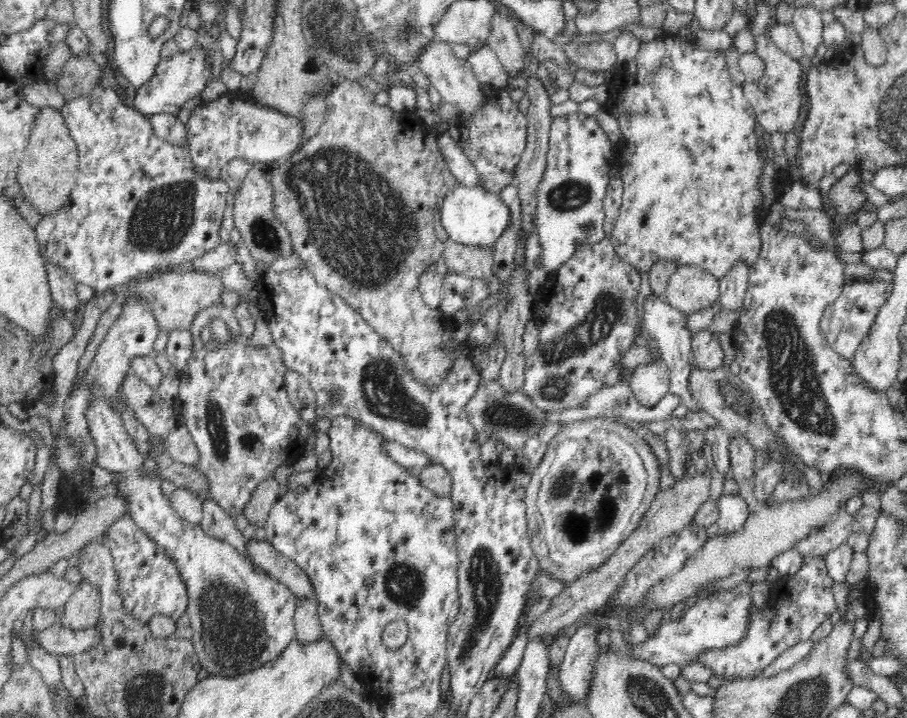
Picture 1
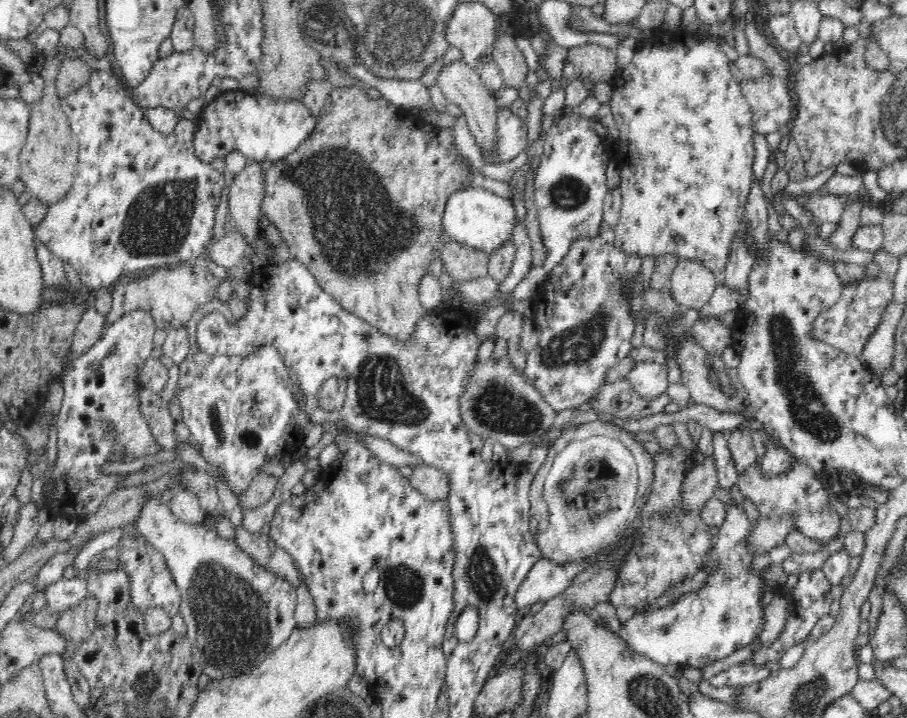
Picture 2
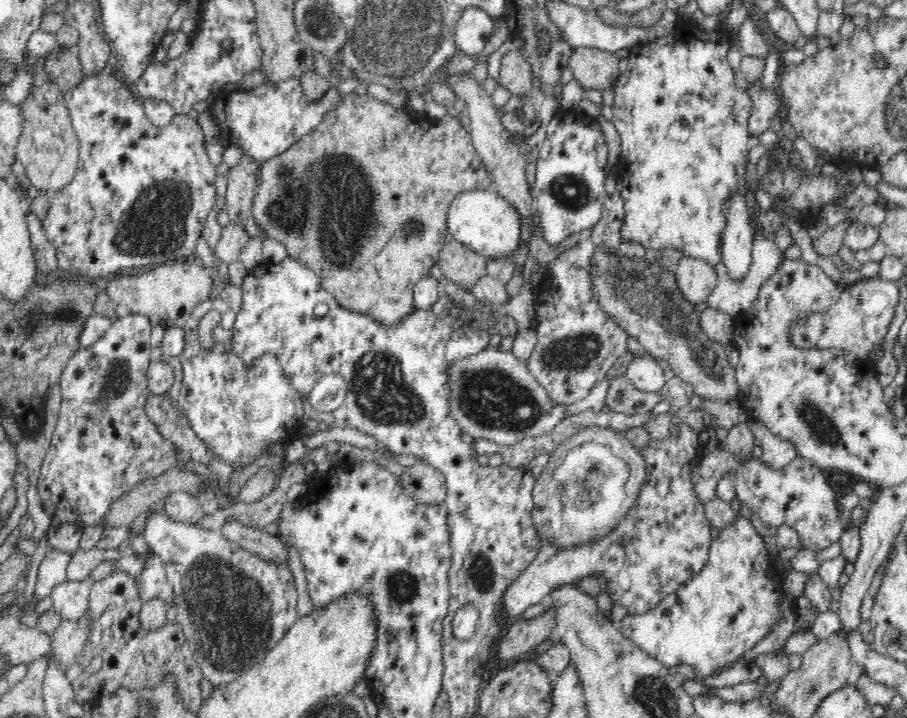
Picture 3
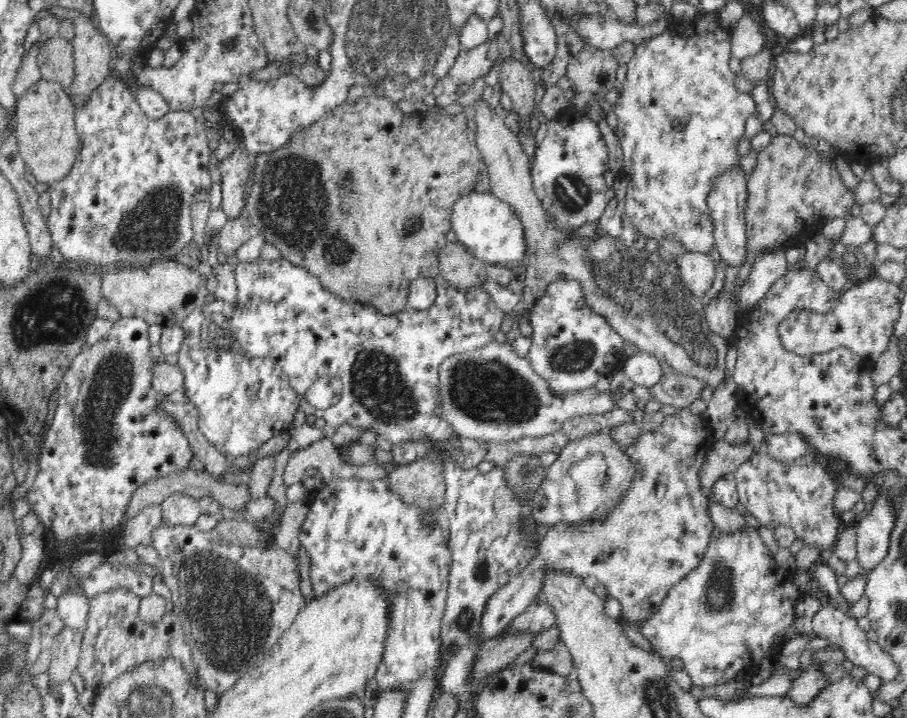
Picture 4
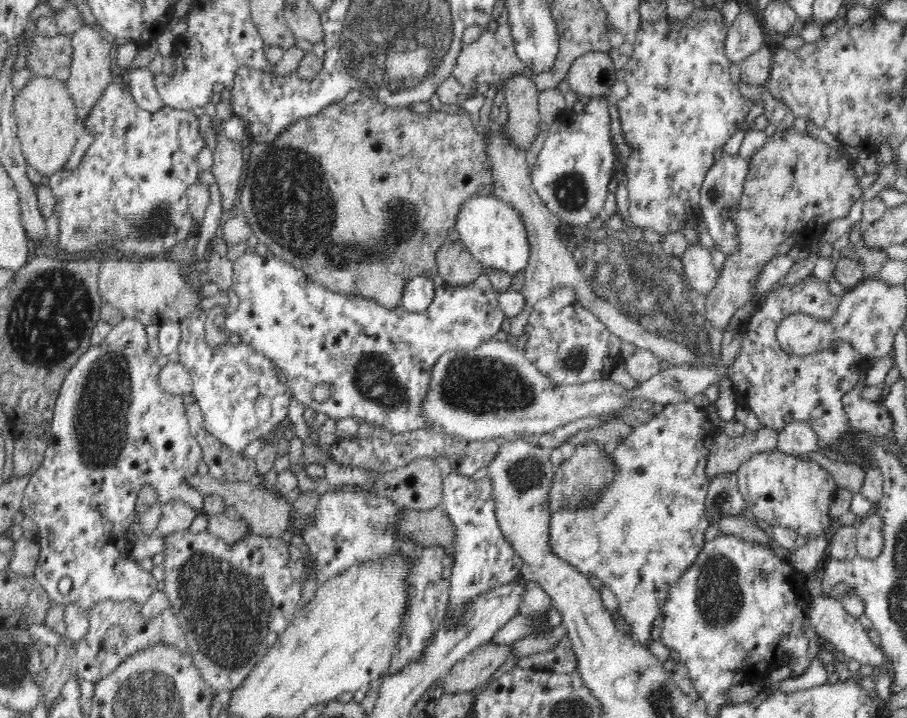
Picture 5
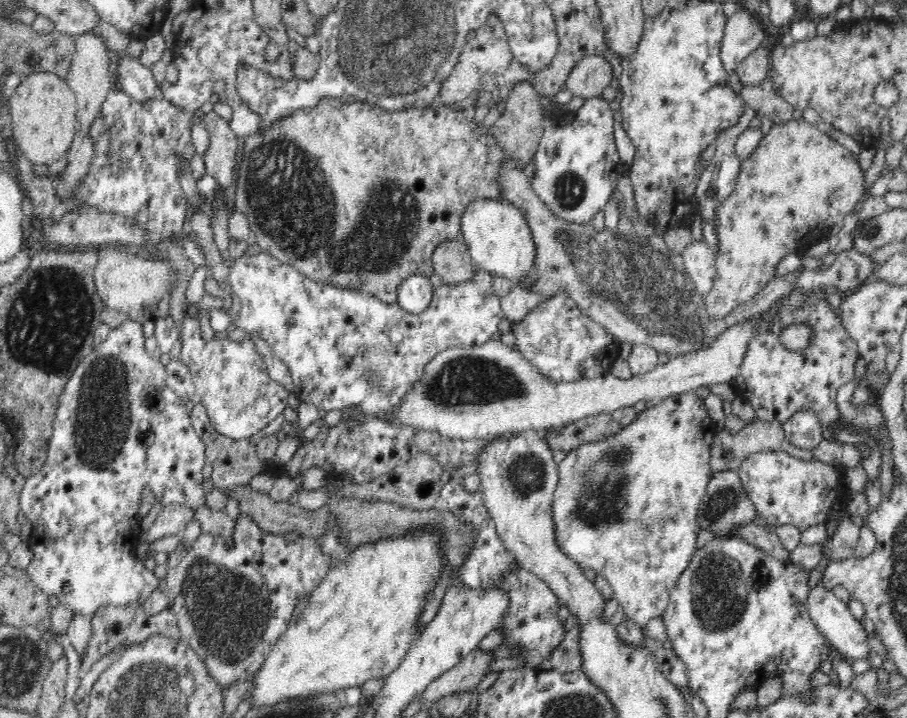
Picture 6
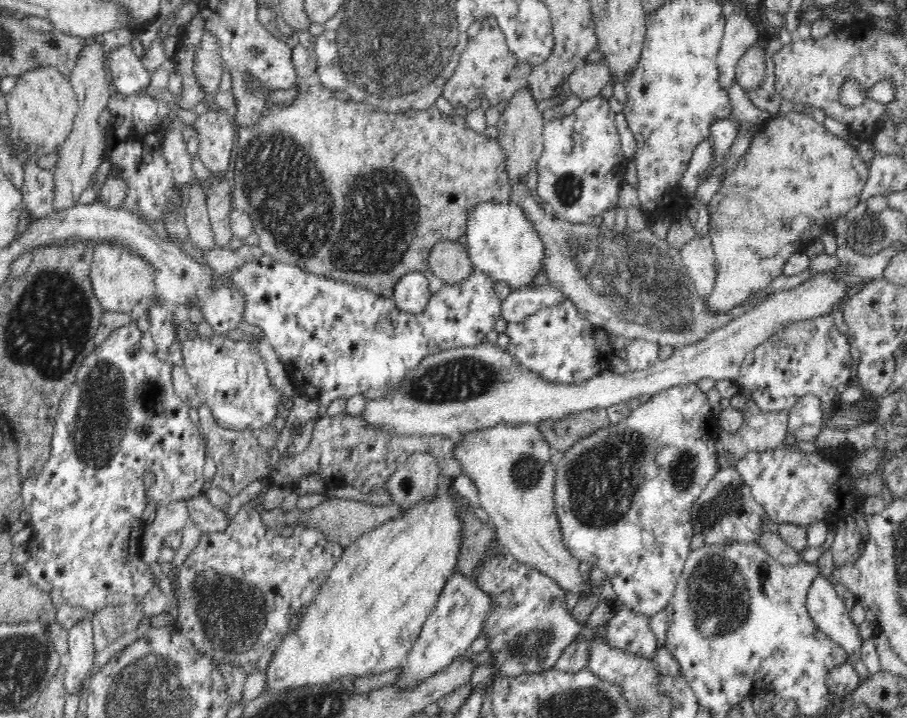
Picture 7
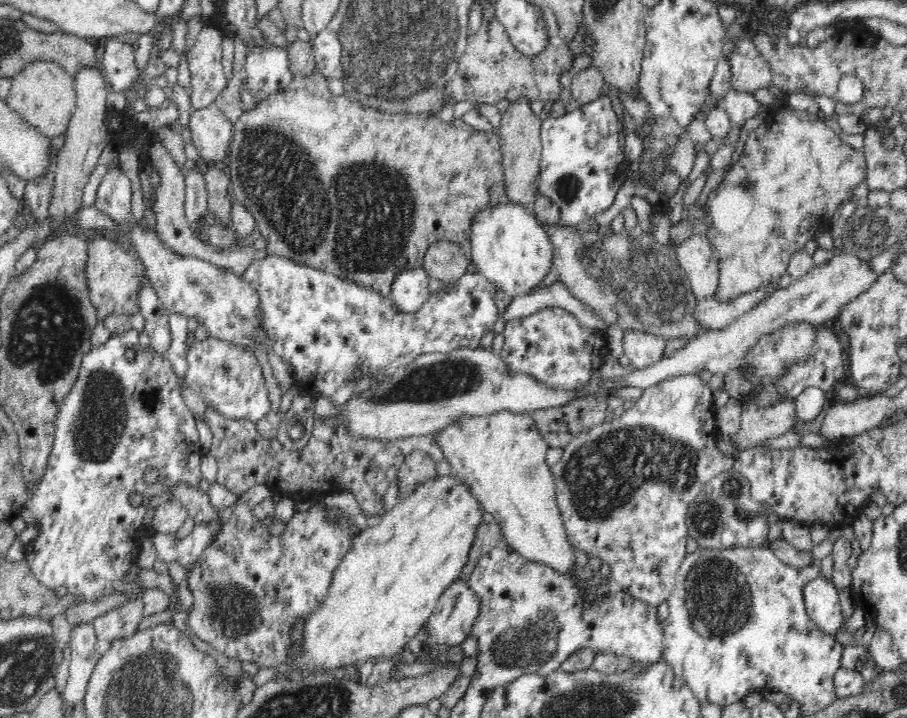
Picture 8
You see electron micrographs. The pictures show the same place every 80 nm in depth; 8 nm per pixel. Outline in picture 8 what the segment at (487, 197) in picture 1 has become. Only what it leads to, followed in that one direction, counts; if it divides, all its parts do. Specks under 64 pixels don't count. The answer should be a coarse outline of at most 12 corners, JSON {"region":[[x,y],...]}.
{"region":[[508,200],[472,221],[471,262],[510,297],[541,286],[553,246]]}

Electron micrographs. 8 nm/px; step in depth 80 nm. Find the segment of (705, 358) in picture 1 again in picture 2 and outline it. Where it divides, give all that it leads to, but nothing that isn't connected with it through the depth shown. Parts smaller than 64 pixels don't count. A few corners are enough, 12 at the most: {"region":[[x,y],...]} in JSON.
{"region":[[702,317],[692,337],[710,355],[732,344],[730,326]]}

